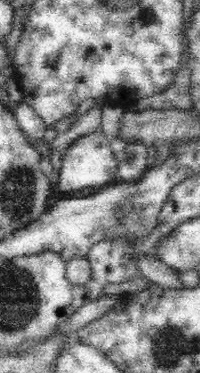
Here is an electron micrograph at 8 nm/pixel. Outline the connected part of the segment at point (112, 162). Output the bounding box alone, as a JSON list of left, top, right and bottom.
[53,129,118,192]

